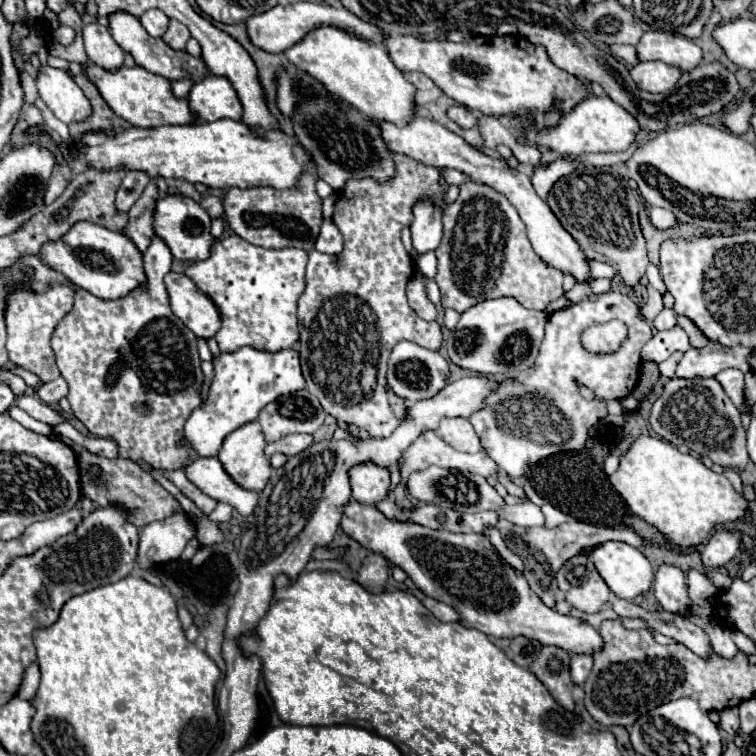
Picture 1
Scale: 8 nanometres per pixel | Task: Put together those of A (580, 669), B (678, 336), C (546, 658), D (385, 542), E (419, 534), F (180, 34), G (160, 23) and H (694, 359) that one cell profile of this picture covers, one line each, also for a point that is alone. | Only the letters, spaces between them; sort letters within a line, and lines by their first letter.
A
B
C
D E
F
G
H

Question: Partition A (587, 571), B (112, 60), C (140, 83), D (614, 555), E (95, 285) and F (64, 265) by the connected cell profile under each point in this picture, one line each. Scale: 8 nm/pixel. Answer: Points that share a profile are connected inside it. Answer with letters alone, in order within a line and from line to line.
A
B
C
D
E F

